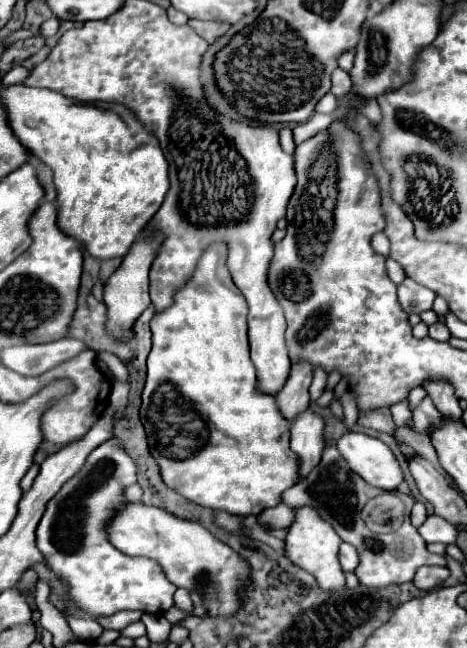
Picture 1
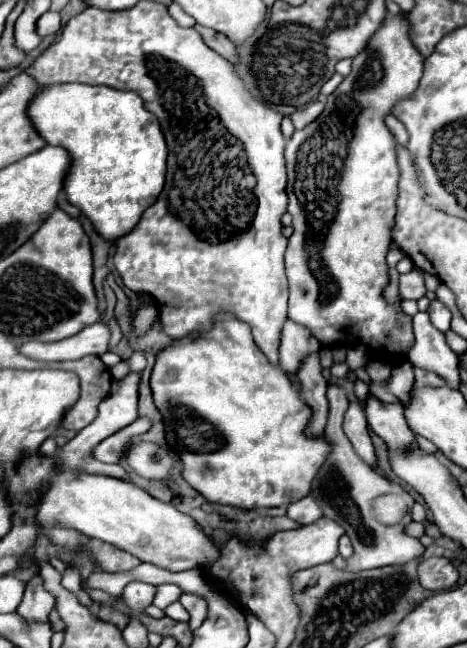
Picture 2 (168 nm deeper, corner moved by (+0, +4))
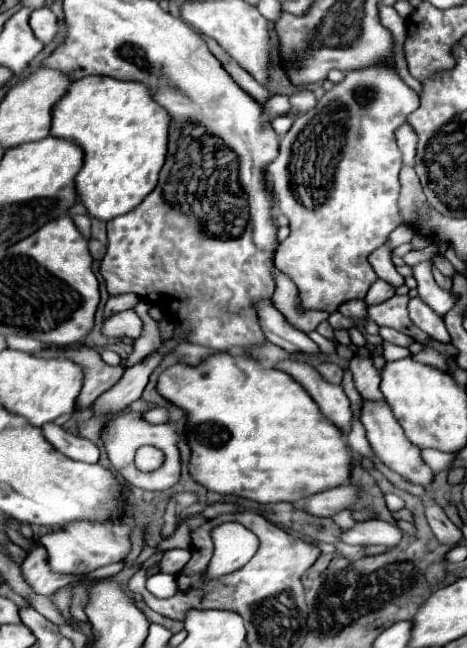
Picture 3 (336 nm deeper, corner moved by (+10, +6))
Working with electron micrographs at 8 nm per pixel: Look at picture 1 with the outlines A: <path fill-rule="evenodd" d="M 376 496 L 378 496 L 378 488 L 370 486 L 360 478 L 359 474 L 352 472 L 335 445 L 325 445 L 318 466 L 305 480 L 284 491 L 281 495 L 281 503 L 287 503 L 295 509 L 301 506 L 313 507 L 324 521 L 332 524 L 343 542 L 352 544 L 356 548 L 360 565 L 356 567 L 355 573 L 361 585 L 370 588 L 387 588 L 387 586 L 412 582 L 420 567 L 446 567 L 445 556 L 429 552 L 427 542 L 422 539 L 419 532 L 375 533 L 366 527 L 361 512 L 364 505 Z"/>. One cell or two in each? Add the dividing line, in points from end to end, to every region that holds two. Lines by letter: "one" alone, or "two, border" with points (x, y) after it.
A: one

